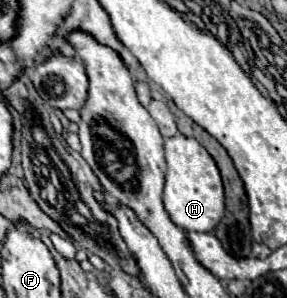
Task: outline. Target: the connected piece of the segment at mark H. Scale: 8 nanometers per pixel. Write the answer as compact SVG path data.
M177 134L165 140L165 188L163 204L175 226L193 232L211 232L223 218L223 184L211 154L193 138Z

